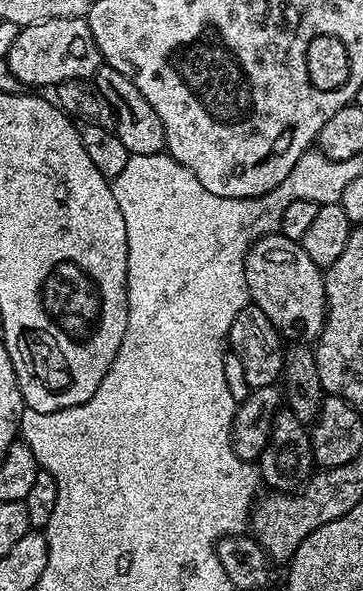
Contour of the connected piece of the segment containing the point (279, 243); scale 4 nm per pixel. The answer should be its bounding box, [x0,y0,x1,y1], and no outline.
[244,233,326,340]

